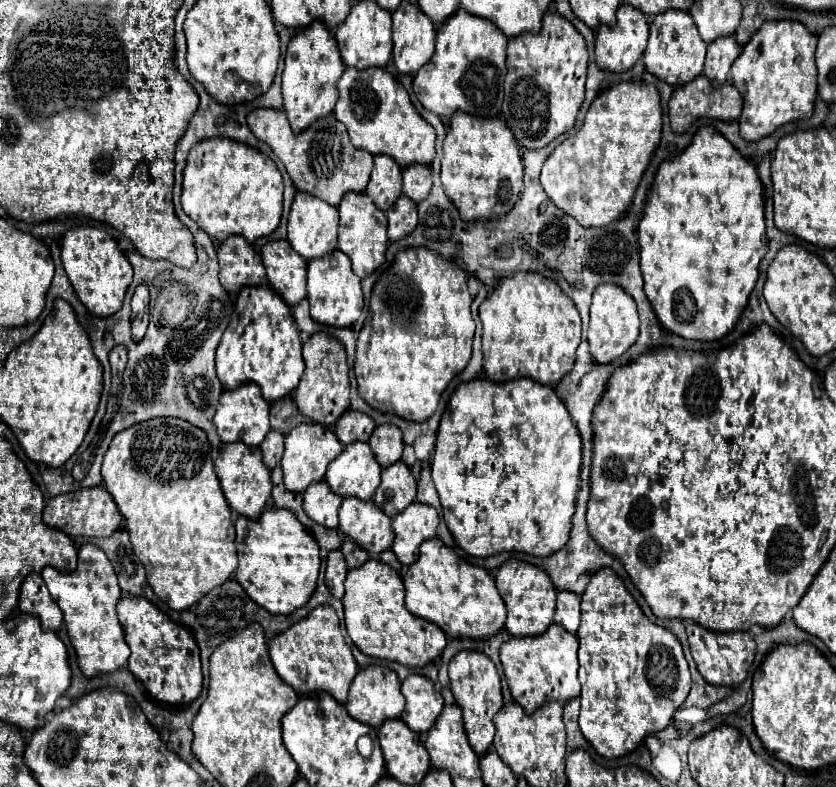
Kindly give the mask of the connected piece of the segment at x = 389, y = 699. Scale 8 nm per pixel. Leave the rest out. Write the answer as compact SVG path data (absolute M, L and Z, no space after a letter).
M378 664L358 670L358 674L354 676L354 680L350 684L346 710L350 712L350 716L354 720L358 720L362 724L370 724L374 730L378 730L386 720L400 718L400 714L404 710L404 700L402 700L400 680L398 680L396 672L392 672L386 666L378 666Z

